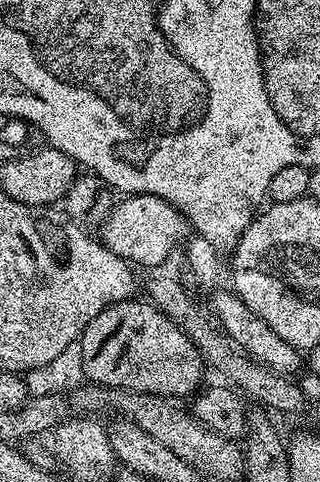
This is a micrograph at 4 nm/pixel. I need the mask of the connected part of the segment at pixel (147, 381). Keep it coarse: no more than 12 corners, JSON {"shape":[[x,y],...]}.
{"shape":[[146,300],[77,341],[99,386],[190,398],[203,356]]}

